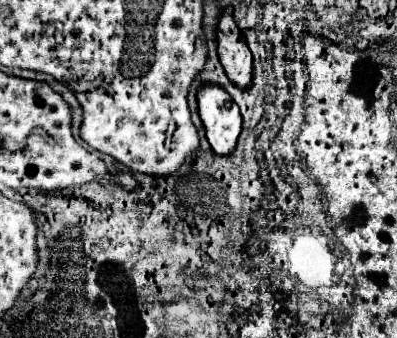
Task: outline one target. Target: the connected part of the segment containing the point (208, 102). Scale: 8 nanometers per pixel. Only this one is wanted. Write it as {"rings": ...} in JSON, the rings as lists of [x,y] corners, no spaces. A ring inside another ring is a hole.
{"rings":[[[216,83],[198,89],[198,115],[206,129],[206,139],[216,155],[230,155],[242,131],[242,117],[232,97]]]}

